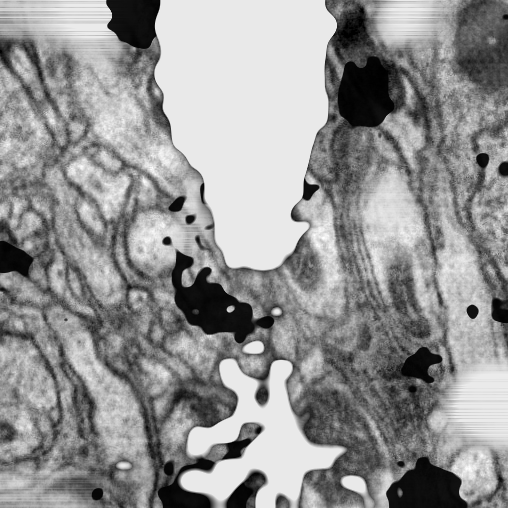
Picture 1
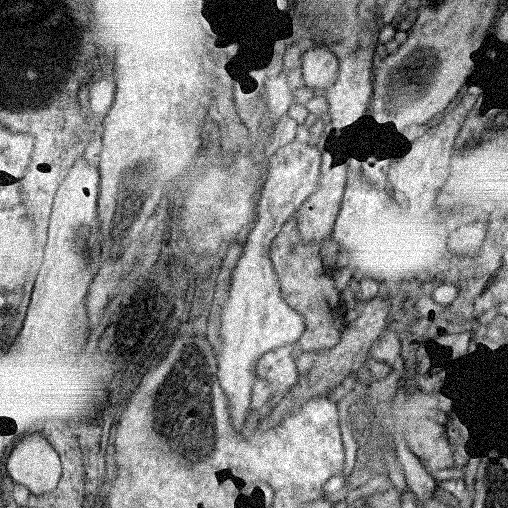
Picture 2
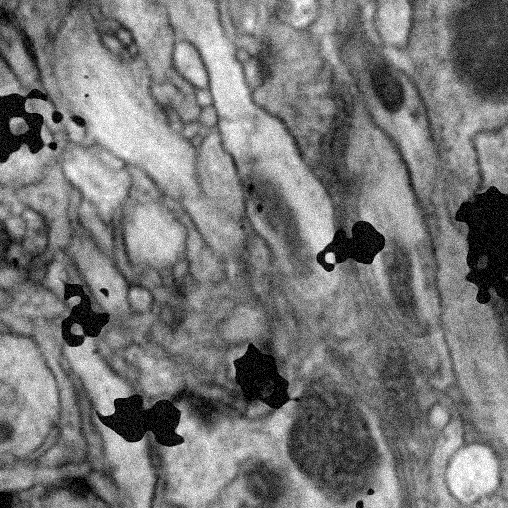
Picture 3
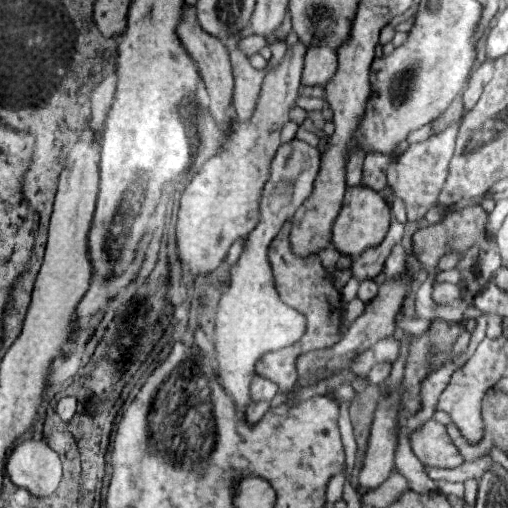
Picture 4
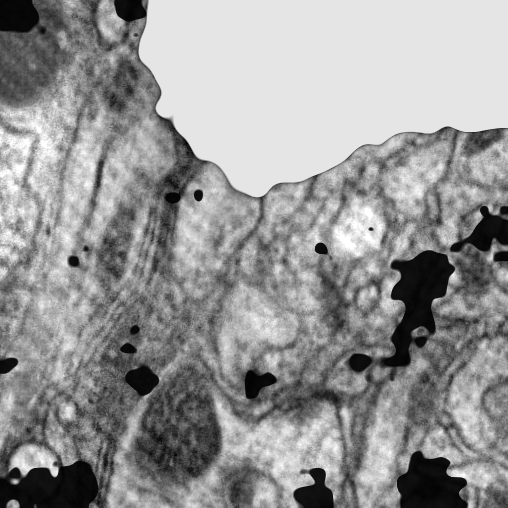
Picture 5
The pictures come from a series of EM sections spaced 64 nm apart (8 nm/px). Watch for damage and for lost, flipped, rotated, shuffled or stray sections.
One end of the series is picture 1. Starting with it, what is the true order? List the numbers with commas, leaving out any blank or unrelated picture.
1, 3, 5, 4, 2

